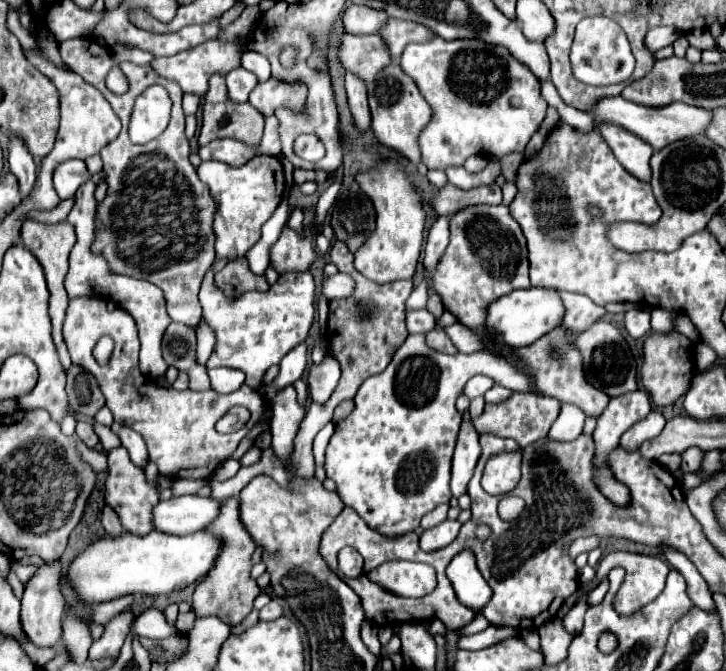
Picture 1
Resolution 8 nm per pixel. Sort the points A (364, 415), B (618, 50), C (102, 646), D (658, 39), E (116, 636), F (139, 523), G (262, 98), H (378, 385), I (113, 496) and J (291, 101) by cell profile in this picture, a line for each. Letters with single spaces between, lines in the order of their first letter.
A H
B
C E
D
F I
G J

